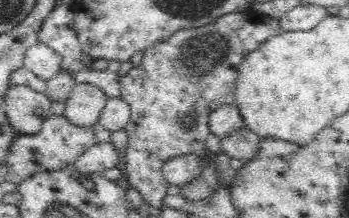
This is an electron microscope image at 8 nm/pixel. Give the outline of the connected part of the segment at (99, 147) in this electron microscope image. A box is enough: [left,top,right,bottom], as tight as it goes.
[73,141,119,173]

